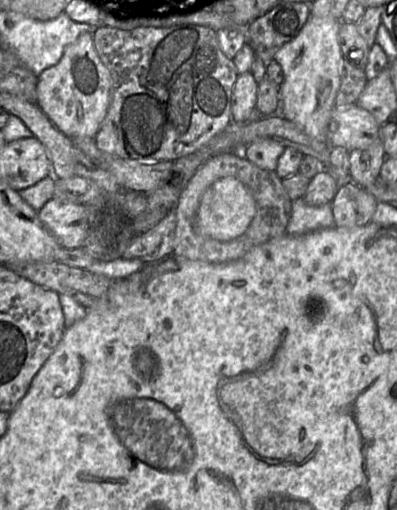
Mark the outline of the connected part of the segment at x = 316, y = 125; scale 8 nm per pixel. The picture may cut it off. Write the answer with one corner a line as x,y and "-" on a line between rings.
311,16
290,42
282,45
273,60
282,67
284,81
280,87
281,114
310,137
328,143
328,126
340,87
342,52
339,43
340,20

